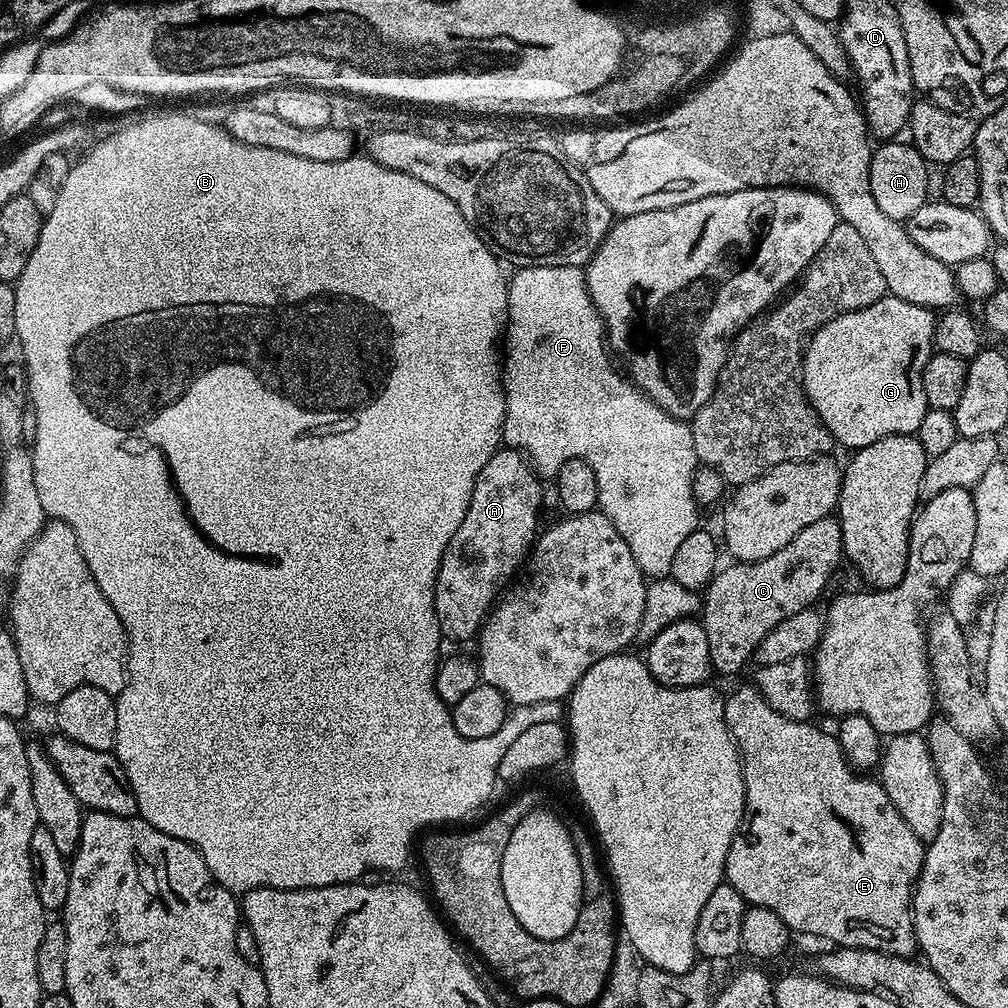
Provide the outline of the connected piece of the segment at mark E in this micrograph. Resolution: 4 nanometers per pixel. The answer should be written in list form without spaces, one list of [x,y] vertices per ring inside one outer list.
[[[755,686],[727,693],[724,702],[724,721],[736,749],[740,752],[740,762],[744,766],[744,817],[740,820],[740,828],[734,834],[730,850],[726,854],[724,867],[726,883],[734,886],[734,890],[738,890],[738,894],[742,894],[742,898],[751,907],[774,910],[774,914],[778,914],[778,918],[782,918],[782,922],[786,922],[786,926],[793,933],[805,932],[808,936],[821,936],[822,939],[829,940],[827,942],[829,945],[841,948],[869,948],[895,956],[915,957],[918,949],[912,921],[912,891],[916,888],[916,879],[919,878],[924,865],[926,844],[918,838],[918,834],[914,834],[914,830],[910,830],[910,826],[906,826],[902,814],[894,810],[894,802],[886,798],[886,790],[879,779],[872,777],[871,780],[868,777],[871,775],[861,774],[853,768],[840,748],[839,739],[833,733],[831,736],[830,733],[815,728],[815,723],[791,720],[778,714],[778,710],[774,710],[774,706],[770,706],[770,702],[762,698],[762,694]]]

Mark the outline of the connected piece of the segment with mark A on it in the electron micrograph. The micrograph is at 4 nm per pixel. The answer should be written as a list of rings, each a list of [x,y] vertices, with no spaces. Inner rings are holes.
[[[501,447],[486,462],[486,466],[482,466],[474,482],[474,494],[470,498],[470,506],[464,512],[462,526],[454,530],[454,538],[450,538],[442,554],[436,579],[434,606],[440,634],[445,641],[468,640],[471,636],[473,639],[479,633],[498,597],[505,591],[506,585],[521,571],[538,535],[536,523],[540,520],[540,503],[544,500],[544,492],[540,489],[540,484],[542,484],[541,477],[536,475],[524,453],[514,448]]]

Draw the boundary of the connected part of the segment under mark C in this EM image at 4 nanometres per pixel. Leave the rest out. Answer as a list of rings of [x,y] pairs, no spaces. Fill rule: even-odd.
[[[823,516],[818,522],[810,522],[806,530],[794,534],[782,550],[770,554],[770,558],[762,558],[758,562],[742,564],[729,563],[729,568],[721,567],[713,576],[708,587],[702,592],[702,623],[706,630],[706,642],[710,642],[710,662],[713,673],[721,672],[724,676],[732,676],[744,668],[744,663],[751,661],[756,647],[778,623],[798,614],[804,608],[811,608],[816,599],[824,592],[824,587],[832,580],[840,560],[844,556],[844,543],[839,519]]]

